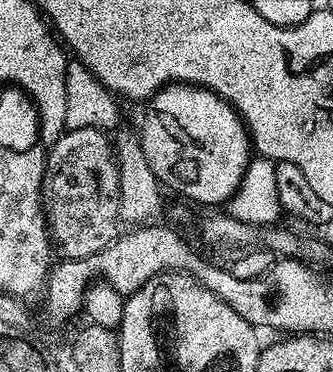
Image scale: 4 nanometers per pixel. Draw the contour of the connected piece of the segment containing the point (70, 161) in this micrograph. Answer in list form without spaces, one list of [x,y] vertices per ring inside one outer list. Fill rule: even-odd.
[[[75,128],[73,130],[65,130],[59,137],[59,141],[55,141],[48,148],[45,157],[45,179],[41,182],[41,205],[45,208],[45,226],[49,228],[49,238],[52,246],[61,254],[62,260],[82,259],[83,257],[91,257],[91,253],[99,253],[104,247],[110,247],[113,240],[119,234],[119,224],[121,223],[121,210],[117,204],[119,197],[119,169],[117,168],[117,156],[115,154],[114,144],[104,130],[99,128]]]

